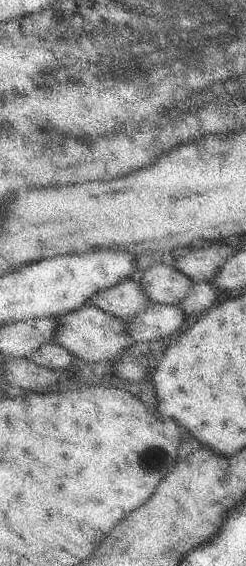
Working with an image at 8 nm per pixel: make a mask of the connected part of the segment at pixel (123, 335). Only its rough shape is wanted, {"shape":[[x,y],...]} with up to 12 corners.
{"shape":[[87,305],[57,318],[55,341],[88,363],[137,345],[128,320]]}

